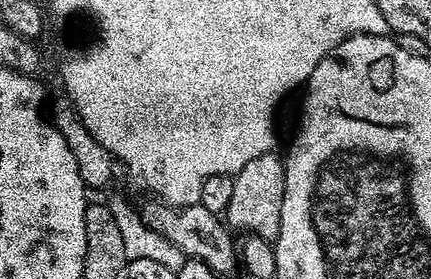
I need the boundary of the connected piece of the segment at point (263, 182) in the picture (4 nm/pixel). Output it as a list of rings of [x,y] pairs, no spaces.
[[[277,151],[260,154],[260,158],[252,158],[252,162],[248,162],[248,166],[235,172],[232,177],[234,185],[230,188],[230,201],[226,204],[226,212],[224,211],[225,223],[239,233],[242,231],[242,234],[253,234],[273,242],[278,237],[280,230],[280,206],[284,202],[285,173],[286,166],[283,157]]]

